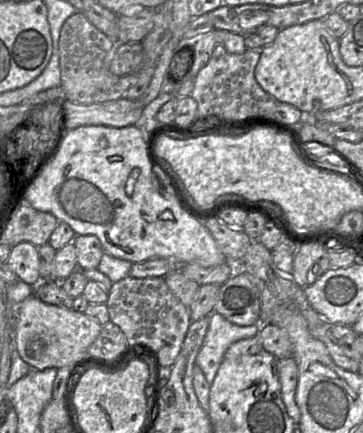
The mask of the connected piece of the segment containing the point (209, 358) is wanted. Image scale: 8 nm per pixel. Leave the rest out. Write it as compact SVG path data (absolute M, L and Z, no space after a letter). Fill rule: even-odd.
M215 311L209 316L209 326L198 353L196 365L201 368L210 385L216 377L228 348L239 340L257 336L259 327L260 325L235 325Z

